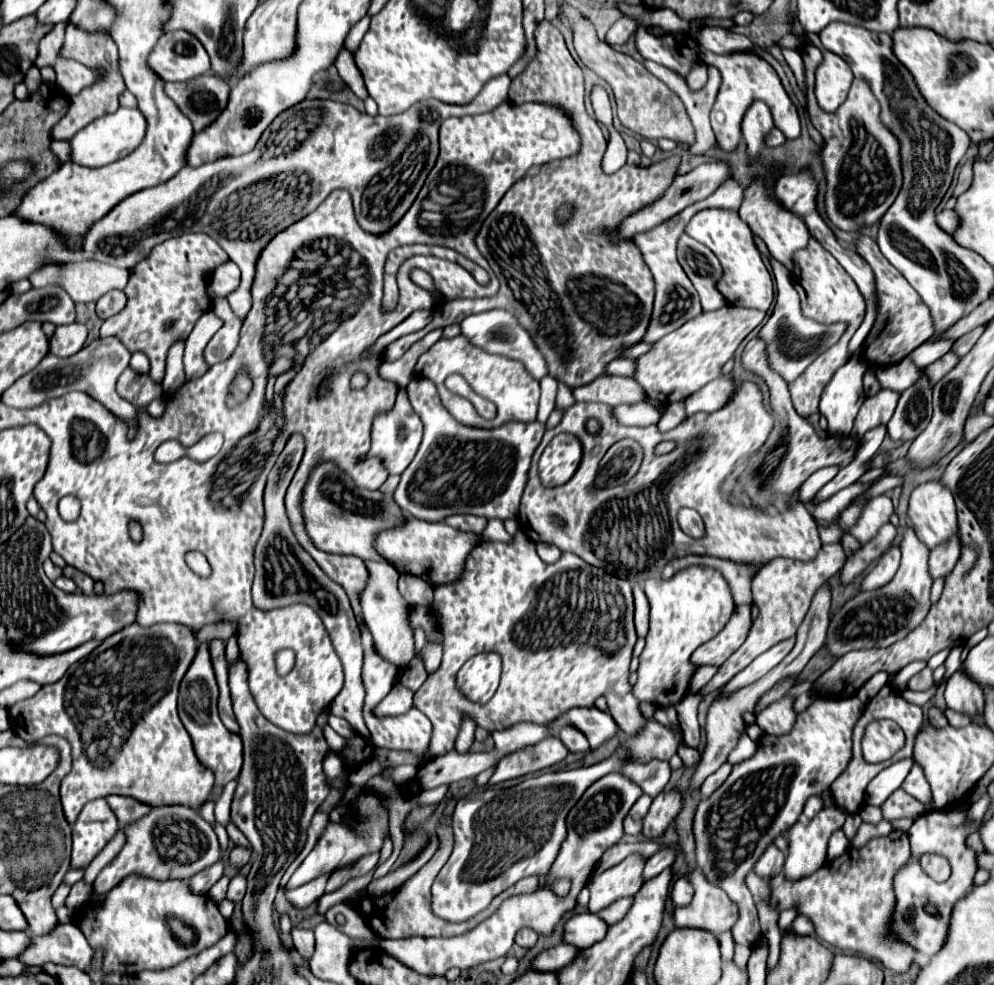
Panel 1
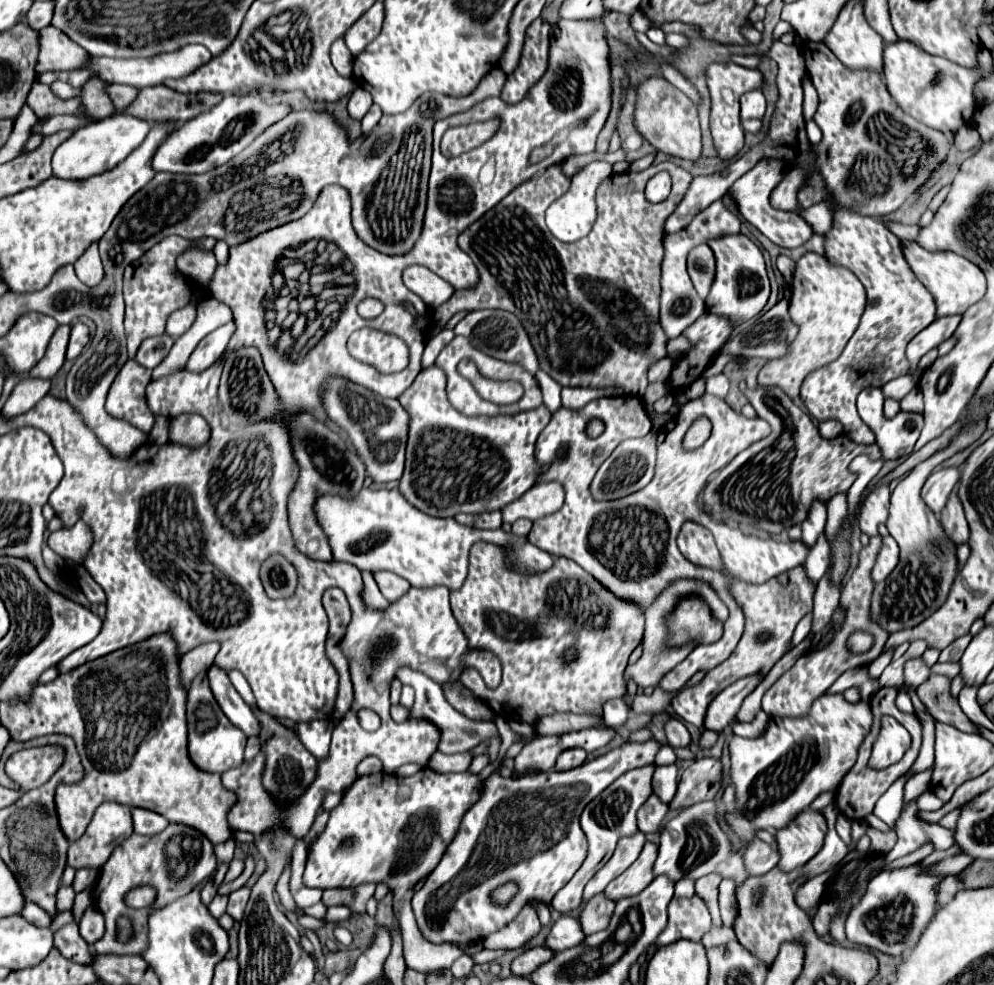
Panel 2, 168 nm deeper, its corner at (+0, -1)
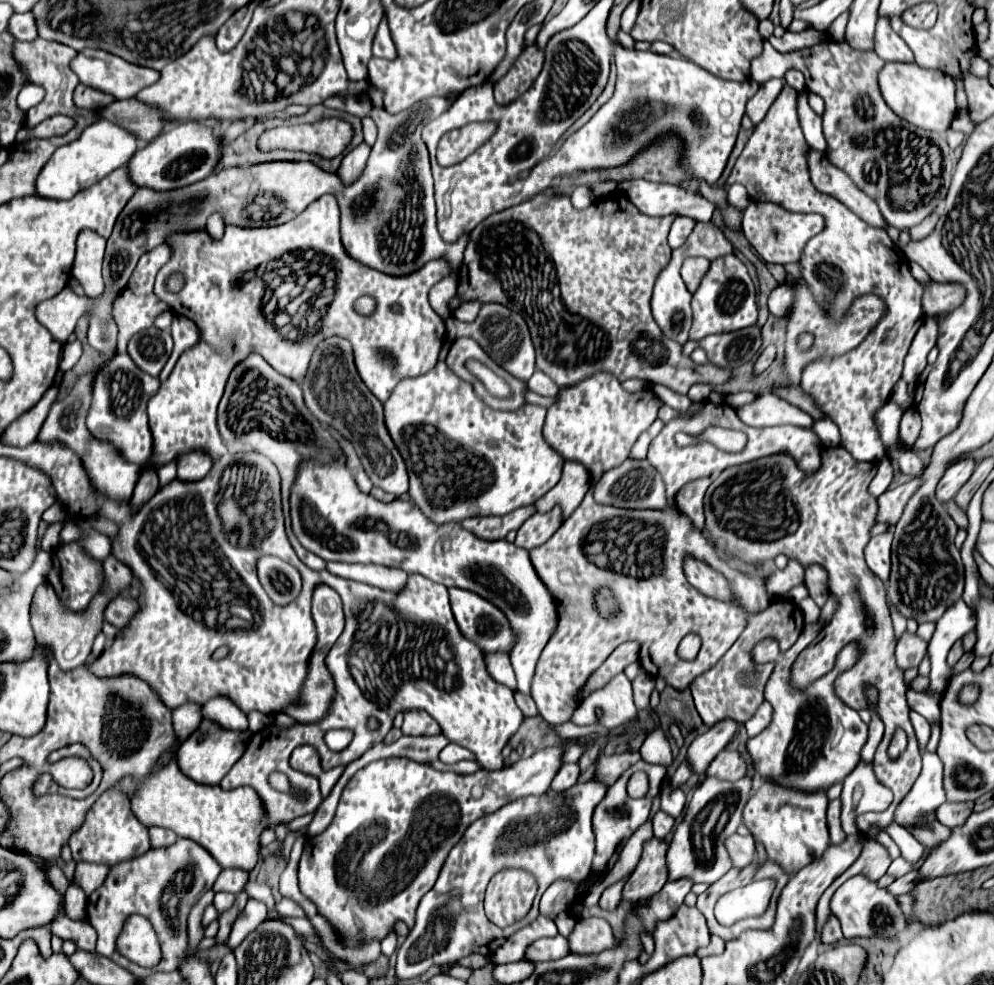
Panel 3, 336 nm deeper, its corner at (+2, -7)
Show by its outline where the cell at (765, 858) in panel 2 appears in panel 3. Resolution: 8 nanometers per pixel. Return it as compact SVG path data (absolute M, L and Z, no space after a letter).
M731 835L731 839L727 839L725 843L727 853L731 855L731 861L735 867L743 867L749 865L755 859L755 843L753 837L741 837L741 835Z

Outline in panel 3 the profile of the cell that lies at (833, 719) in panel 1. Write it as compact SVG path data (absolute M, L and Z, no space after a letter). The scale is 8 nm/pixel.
M805 623L799 639L785 653L779 651L773 639L761 641L753 649L755 661L773 661L775 669L765 687L765 699L773 705L773 723L757 737L749 739L747 747L753 759L753 767L767 779L773 779L785 787L803 791L827 789L847 777L847 771L861 759L861 749L867 743L867 723L859 717L859 711L847 707L833 689L835 675L827 673L811 683L807 689L795 689L789 683L791 665L797 655L819 635L821 625Z

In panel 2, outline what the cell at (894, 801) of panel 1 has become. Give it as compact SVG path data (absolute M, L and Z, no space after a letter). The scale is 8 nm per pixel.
M931 767L927 771L911 777L905 783L905 789L903 789L903 805L909 805L909 801L917 799L921 791L927 791L929 789L929 781L931 781Z

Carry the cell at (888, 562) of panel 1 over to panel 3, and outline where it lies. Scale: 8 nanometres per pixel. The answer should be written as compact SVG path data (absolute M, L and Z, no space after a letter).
M881 533L881 535L873 537L869 541L869 545L865 547L867 565L881 581L889 579L889 571L891 571L891 559L889 559L891 541L893 541L893 533Z

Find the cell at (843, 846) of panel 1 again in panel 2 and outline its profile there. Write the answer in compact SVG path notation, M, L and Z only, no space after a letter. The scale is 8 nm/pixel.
M845 815L837 817L837 835L841 837L841 841L845 841L847 849L853 851L853 843L851 843L851 821Z

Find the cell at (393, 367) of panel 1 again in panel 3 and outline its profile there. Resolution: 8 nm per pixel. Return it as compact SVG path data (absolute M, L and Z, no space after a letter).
M467 301L467 303L463 303L463 305L455 311L455 319L465 321L465 323L471 323L471 321L477 317L479 307L481 307L479 301Z

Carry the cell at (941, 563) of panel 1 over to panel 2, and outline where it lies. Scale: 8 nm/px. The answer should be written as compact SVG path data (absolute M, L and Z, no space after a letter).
M957 491L951 493L949 503L945 505L945 509L939 515L939 521L941 521L941 527L945 529L945 535L957 547L969 541L969 527L967 527L967 521L965 521L965 515L963 515L963 507L957 499Z

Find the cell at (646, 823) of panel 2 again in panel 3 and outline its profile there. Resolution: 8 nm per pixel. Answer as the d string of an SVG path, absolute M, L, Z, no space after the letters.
M659 811L655 815L655 819L653 819L653 833L655 833L655 837L661 837L661 839L667 837L671 833L673 825L675 825L675 819L671 815L667 815L665 811Z

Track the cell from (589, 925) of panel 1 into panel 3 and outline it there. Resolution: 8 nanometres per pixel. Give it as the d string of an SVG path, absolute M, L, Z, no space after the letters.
M557 935L557 937L551 937L551 939L539 939L535 941L527 951L525 951L525 959L527 961L533 961L533 963L539 963L539 961L555 961L555 959L561 959L569 953L569 947L567 947L567 939Z

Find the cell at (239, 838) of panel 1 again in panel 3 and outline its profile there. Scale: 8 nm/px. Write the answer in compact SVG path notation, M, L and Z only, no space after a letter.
M241 891L239 895L237 895L237 899L235 899L235 905L227 911L227 913L221 913L219 915L219 933L217 933L217 937L215 937L215 943L219 945L219 943L227 943L227 937L229 937L229 933L231 933L231 925L235 923L235 919L239 917L239 913L243 911L243 907L245 907L245 903L247 903L247 893L245 891Z

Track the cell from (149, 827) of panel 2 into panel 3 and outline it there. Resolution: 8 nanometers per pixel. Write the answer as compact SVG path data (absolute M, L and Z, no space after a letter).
M151 827L149 835L151 835L151 845L153 847L169 847L171 843L177 841L177 835L173 831L161 829L161 827Z

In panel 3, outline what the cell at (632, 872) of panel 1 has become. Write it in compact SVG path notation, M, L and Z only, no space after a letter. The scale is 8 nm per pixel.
M651 837L647 843L643 843L643 855L623 889L625 901L637 903L661 891L663 883L667 883L665 855L667 855L665 839Z

